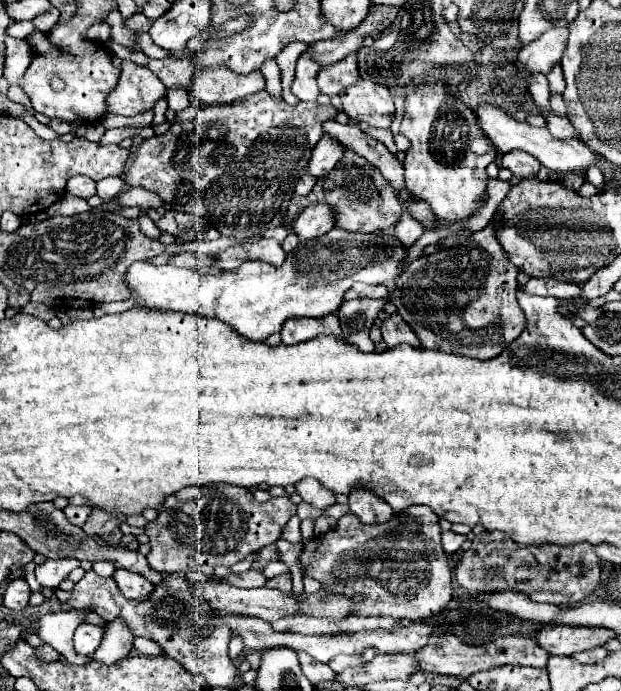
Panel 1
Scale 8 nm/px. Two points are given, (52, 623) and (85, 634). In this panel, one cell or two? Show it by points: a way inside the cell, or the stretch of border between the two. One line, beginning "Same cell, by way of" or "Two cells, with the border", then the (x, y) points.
Two cells, with the border (84, 622), (75, 630), (73, 636), (74, 649), (76, 650), (76, 653), (79, 654), (93, 655)

